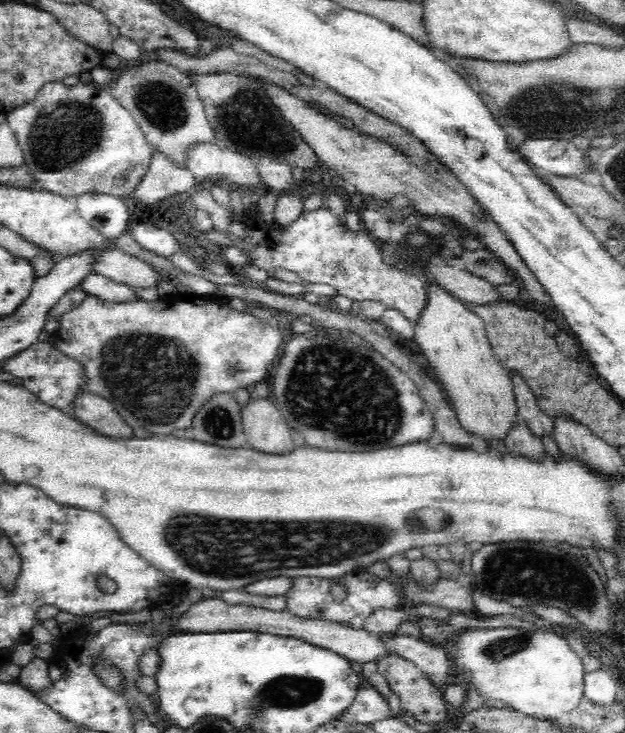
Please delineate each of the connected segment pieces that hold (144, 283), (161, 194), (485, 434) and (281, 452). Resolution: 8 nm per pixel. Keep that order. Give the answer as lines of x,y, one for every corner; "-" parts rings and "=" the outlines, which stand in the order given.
120,249
101,257
96,273
118,284
142,290
160,291
160,282
167,281
167,276
162,276
146,262
=
154,152
148,172
132,193
132,198
144,206
156,206
172,196
189,196
202,185
188,169
180,168
=
430,283
428,288
431,292
429,308
426,308
418,326
414,327
422,354
434,370
439,386
444,388
462,430
468,436
478,436
490,446
494,442
502,442
518,426
520,418
513,380
497,364
482,321
466,309
466,304
436,284
=
250,399
250,402
241,408
241,411
243,429
249,448
270,456
290,456
296,450
296,448
286,448
286,446
290,446
290,429
275,408
275,405
268,399

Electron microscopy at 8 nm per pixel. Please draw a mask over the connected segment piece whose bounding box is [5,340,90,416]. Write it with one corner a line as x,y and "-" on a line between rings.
34,341
30,348
18,354
5,365
5,377
20,378
22,386
42,404
64,414
74,416
74,404
80,396
89,392
88,370
81,360
61,351
51,341

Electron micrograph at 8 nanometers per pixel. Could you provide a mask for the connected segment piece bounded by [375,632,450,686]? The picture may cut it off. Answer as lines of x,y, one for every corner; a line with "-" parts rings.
379,632
375,633
375,637
381,644
383,656
400,656
428,673
428,677
436,686
444,684
450,665
446,658
446,648
428,646
410,635

